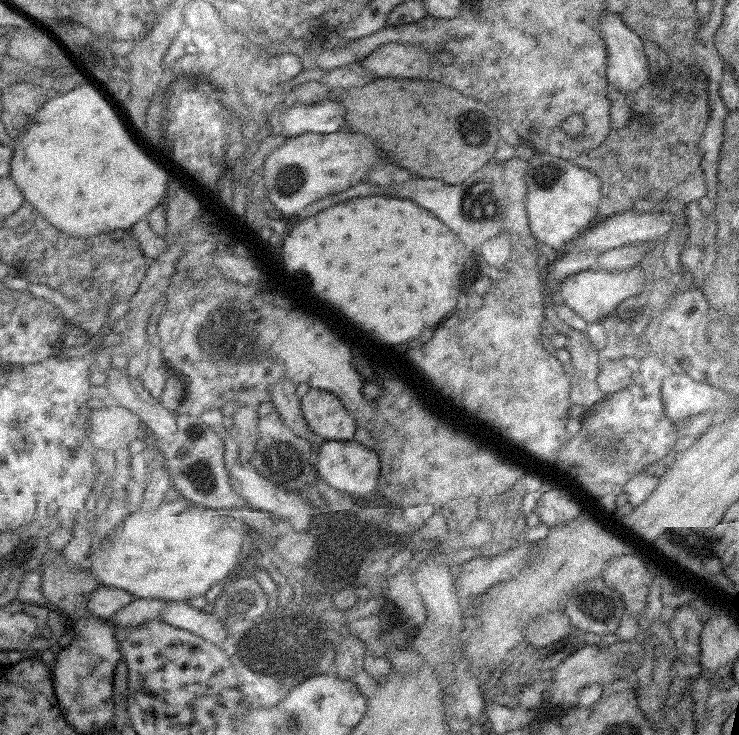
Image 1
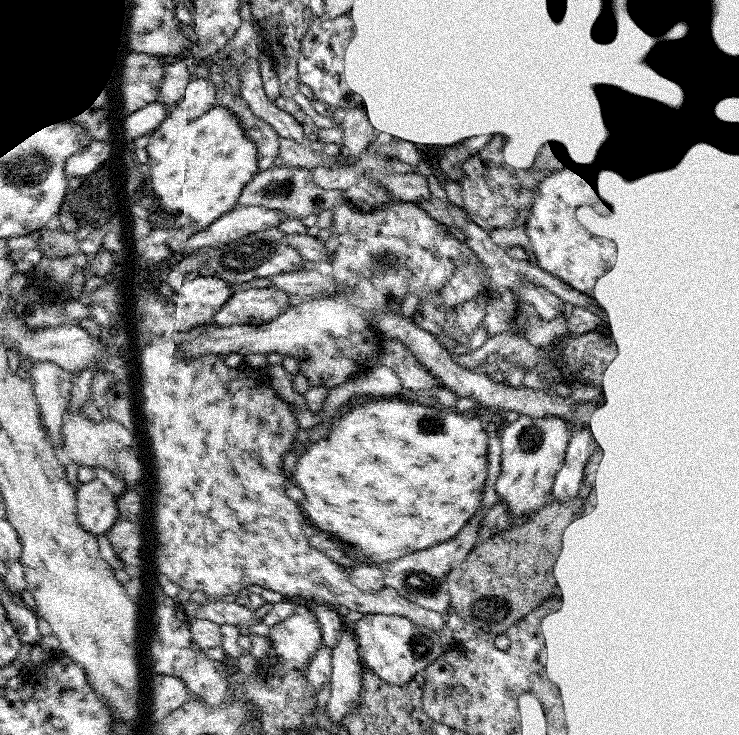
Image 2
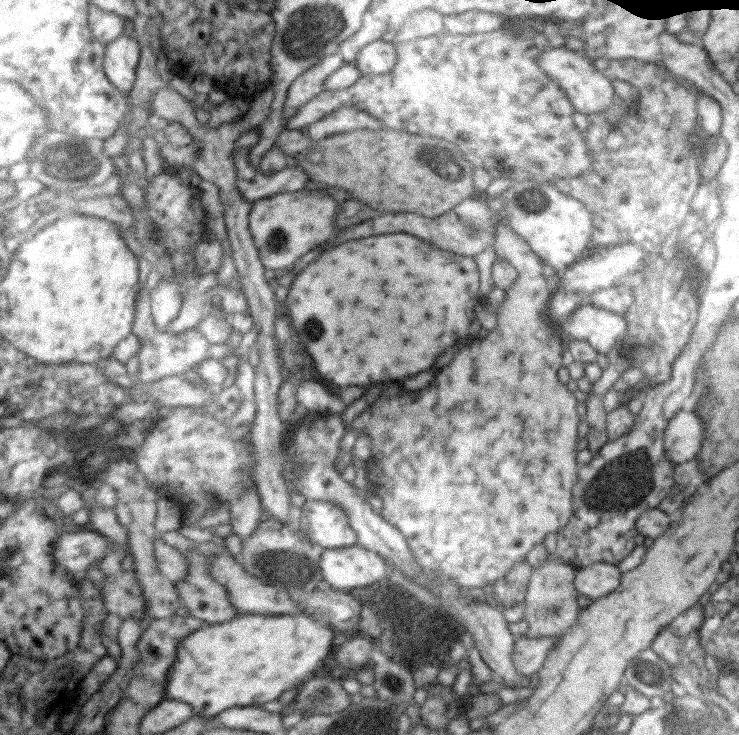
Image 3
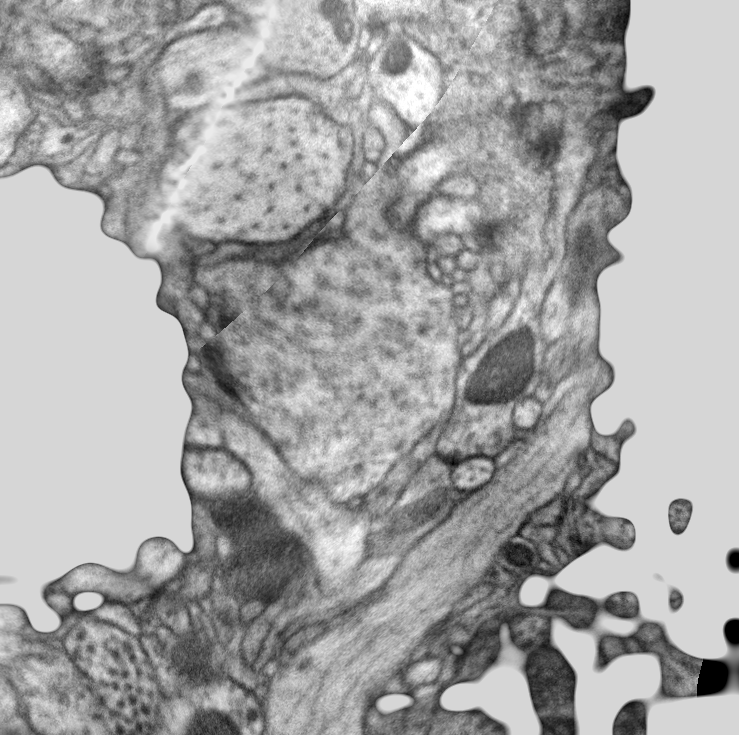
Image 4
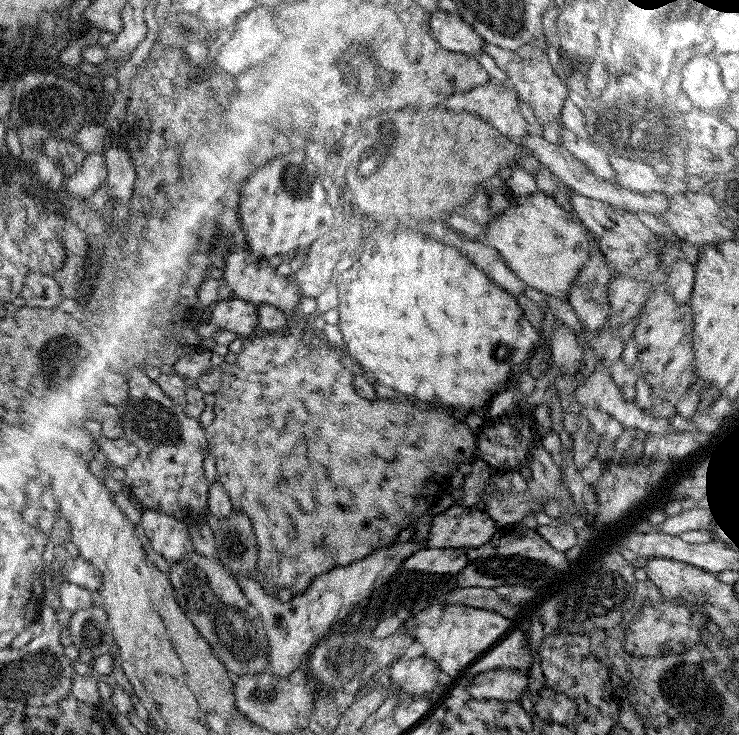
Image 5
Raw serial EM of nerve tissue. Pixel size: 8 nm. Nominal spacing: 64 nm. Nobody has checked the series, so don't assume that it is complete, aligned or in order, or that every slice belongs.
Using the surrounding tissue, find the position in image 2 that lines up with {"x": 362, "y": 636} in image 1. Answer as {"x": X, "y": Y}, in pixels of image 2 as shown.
{"x": 58, "y": 260}

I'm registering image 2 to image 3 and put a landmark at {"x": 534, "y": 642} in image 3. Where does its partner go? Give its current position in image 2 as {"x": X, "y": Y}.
{"x": 58, "y": 394}

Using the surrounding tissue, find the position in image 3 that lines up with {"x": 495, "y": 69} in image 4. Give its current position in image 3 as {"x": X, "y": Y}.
{"x": 668, "y": 196}

